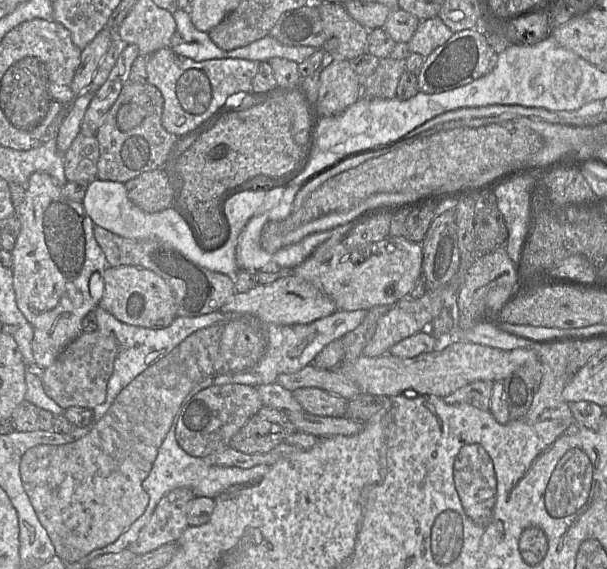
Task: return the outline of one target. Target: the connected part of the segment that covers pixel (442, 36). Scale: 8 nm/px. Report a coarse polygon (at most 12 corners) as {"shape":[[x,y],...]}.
{"shape":[[440,18],[422,20],[409,51],[427,57],[453,32]]}

